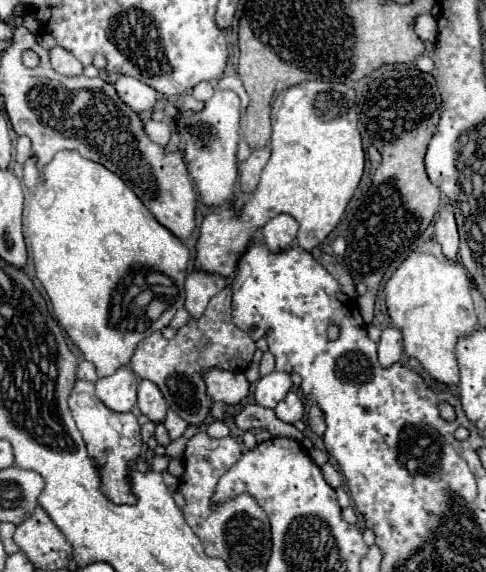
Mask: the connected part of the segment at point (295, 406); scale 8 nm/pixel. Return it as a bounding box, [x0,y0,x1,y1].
[274,392,304,424]

